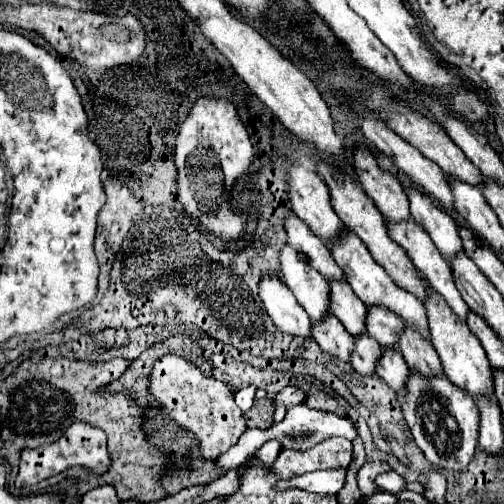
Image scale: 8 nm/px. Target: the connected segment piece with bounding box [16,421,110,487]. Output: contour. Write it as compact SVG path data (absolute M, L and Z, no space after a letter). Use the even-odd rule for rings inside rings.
M74 421L62 437L46 447L36 447L36 449L22 449L20 453L20 471L16 477L16 487L26 487L40 483L48 477L54 477L70 467L84 467L92 475L104 475L110 469L110 453L106 447L106 433L90 423L84 421Z

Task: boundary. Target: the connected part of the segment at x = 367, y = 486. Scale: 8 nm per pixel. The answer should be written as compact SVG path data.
M366 461L360 469L358 469L358 487L362 491L362 497L370 497L376 493L376 485L374 485L374 477L378 473L390 471L390 467L384 461Z

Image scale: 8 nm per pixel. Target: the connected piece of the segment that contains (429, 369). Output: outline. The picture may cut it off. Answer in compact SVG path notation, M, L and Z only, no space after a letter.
M404 325L398 347L400 353L404 355L404 361L410 365L410 369L416 369L426 377L442 373L442 365L436 351L432 349L432 343L424 339L416 327Z

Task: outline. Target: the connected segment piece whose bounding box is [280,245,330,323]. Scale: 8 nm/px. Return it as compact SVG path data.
M290 245L280 249L280 273L312 323L318 323L330 313L326 279L316 269L312 269L308 261L304 261L302 253L296 253L296 249Z

